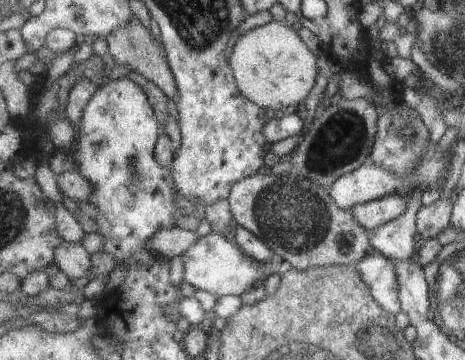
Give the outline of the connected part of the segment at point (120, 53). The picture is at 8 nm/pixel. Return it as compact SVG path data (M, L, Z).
M136 16L134 21L112 33L106 40L110 53L118 65L128 65L134 72L142 73L147 79L156 83L174 102L180 101L180 87L169 65L169 59L166 59L167 49L162 47L162 43L152 35L151 29L142 23L140 17Z

